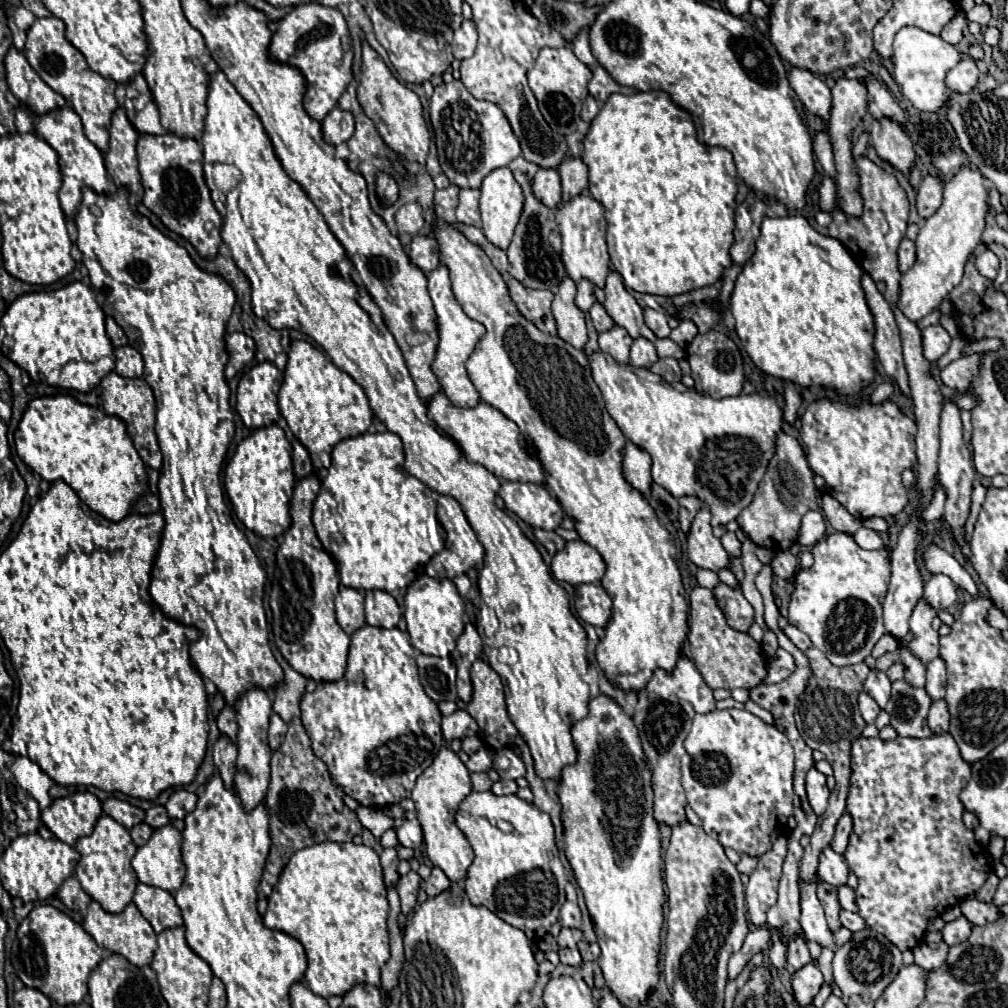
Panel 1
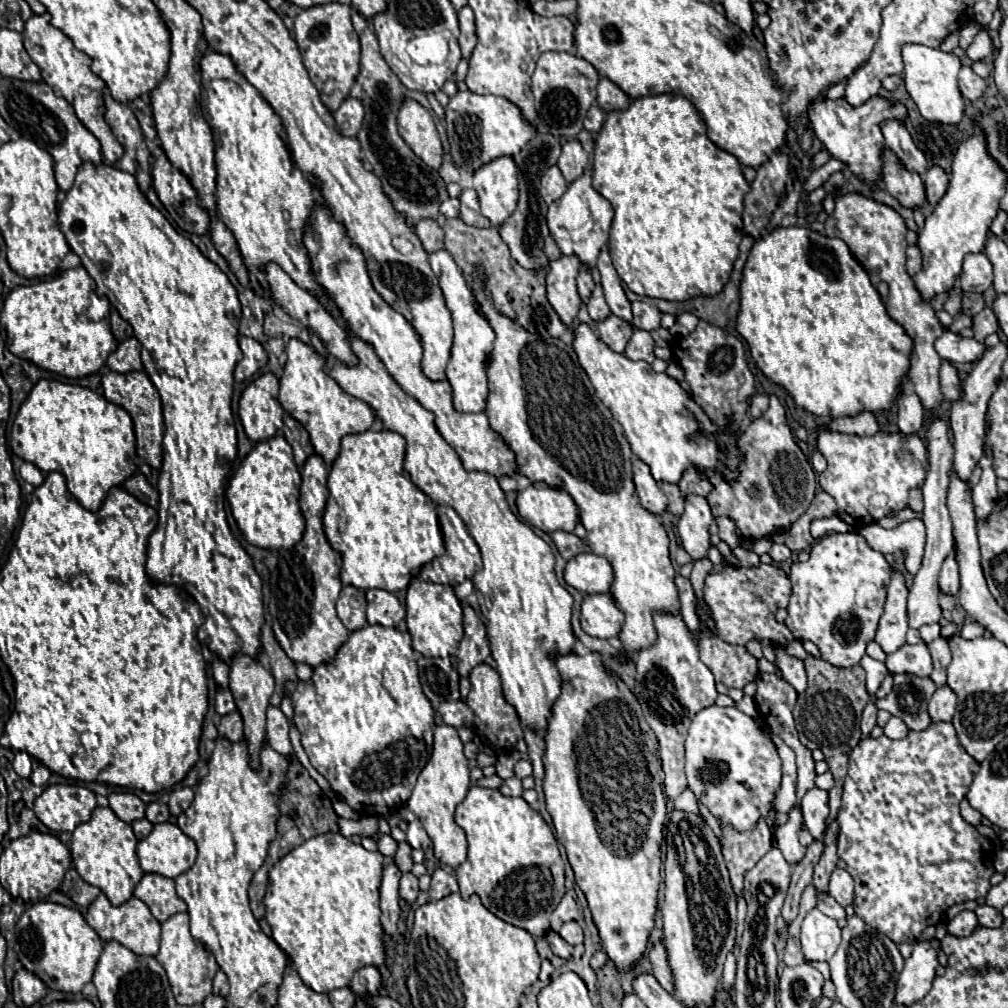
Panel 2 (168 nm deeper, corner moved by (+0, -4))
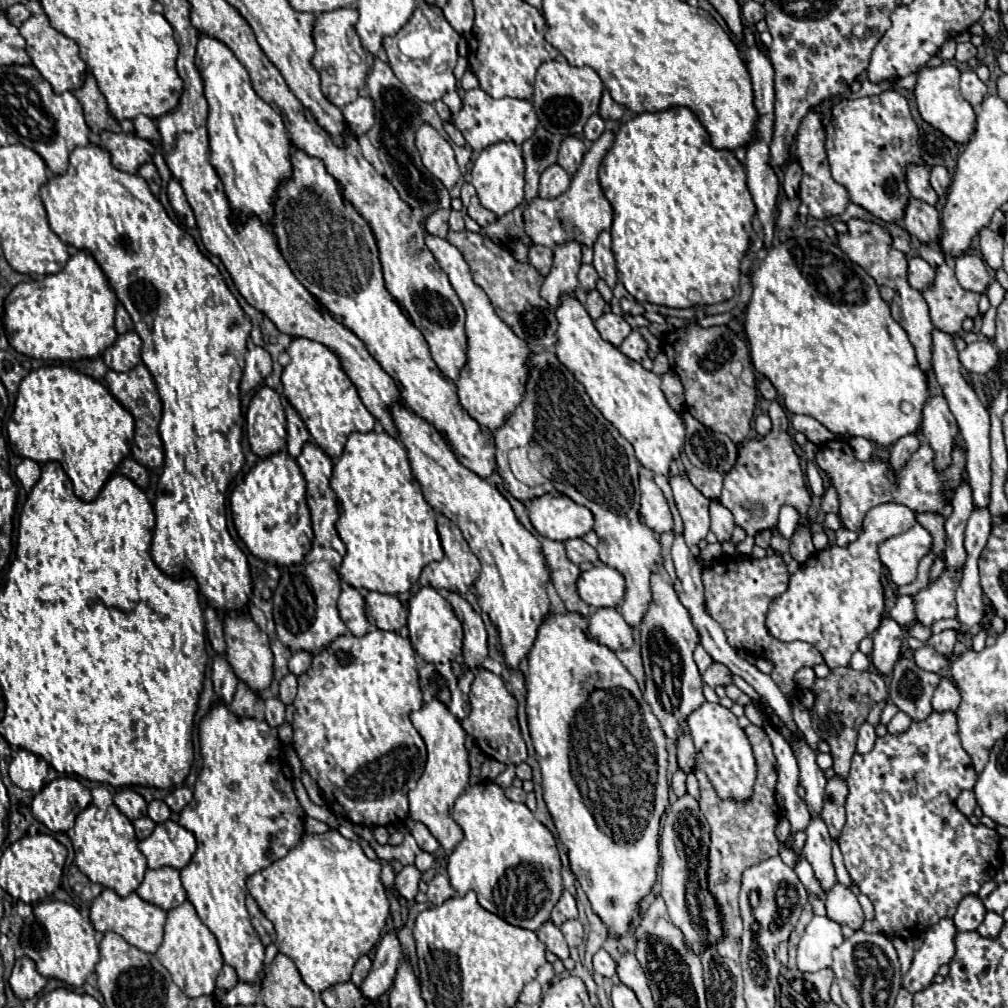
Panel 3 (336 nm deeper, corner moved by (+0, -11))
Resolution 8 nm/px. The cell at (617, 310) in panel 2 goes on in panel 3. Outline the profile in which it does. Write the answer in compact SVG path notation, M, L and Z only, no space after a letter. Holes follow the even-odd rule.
M602 231L594 243L594 267L598 271L598 275L610 285L614 287L618 277L616 277L616 261L614 261L614 253L610 249L610 231Z

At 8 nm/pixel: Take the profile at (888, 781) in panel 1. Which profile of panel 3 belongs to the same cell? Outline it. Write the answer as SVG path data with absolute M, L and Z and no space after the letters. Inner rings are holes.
M932 711L932 715L928 715L928 719L924 721L912 721L912 725L908 727L908 731L904 733L886 733L884 737L876 739L876 745L870 753L860 755L856 753L852 757L852 767L848 773L848 797L846 797L846 823L842 827L842 833L838 837L840 843L840 851L844 855L844 865L852 877L852 881L858 885L860 893L864 893L872 905L874 905L874 919L872 921L864 921L864 931L868 933L882 933L890 939L916 939L918 935L922 935L930 925L938 923L942 917L952 917L956 913L956 907L960 903L960 899L964 895L970 893L978 893L978 889L990 881L998 869L1002 867L1002 859L1000 859L1000 835L996 833L996 829L990 827L976 827L968 821L966 815L962 815L956 807L956 799L964 789L972 789L976 783L976 771L972 767L972 761L968 757L968 753L964 751L964 747L960 745L960 737L958 737L958 725L956 725L956 713L954 711Z

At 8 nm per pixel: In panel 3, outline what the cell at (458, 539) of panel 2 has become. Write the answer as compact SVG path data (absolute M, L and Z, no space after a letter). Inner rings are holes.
M438 515L438 535L444 559L426 565L418 582L420 586L448 589L464 595L480 575L480 561L470 551L460 529L444 515Z

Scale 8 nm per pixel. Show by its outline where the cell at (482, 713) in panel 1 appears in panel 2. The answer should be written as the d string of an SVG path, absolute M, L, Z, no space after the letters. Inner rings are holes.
M478 664L470 672L470 684L472 684L472 688L470 688L466 702L474 712L476 730L480 734L484 734L492 746L496 746L500 750L512 750L514 744L518 742L518 738L522 738L522 726L520 726L520 720L518 720L514 708L502 696L502 684L500 684L498 672L494 668L490 668L488 664Z

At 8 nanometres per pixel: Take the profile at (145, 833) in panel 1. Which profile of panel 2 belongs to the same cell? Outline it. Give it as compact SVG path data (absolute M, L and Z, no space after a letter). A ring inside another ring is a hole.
M146 818L136 820L136 822L132 824L132 828L134 828L134 836L136 836L138 840L144 840L144 838L152 832L152 824L150 824Z

